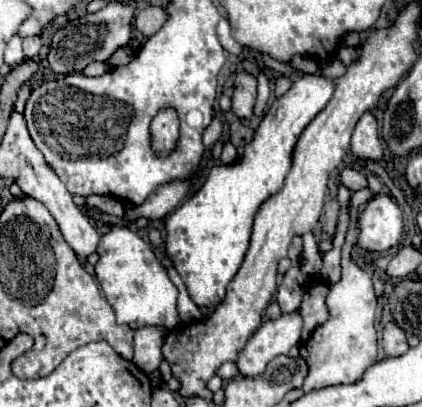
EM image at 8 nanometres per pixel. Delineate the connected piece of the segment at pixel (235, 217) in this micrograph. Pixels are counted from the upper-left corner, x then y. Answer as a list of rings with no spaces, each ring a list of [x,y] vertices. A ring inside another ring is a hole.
[[[331,58],[319,64],[321,74],[303,74],[295,78],[291,88],[271,104],[255,132],[255,138],[245,146],[243,156],[235,164],[213,166],[199,192],[167,214],[165,248],[197,306],[219,304],[225,298],[225,288],[239,270],[247,252],[257,208],[273,192],[281,190],[281,184],[289,172],[293,144],[305,126],[331,100],[335,80],[341,78],[345,70],[347,68],[339,58]]]

